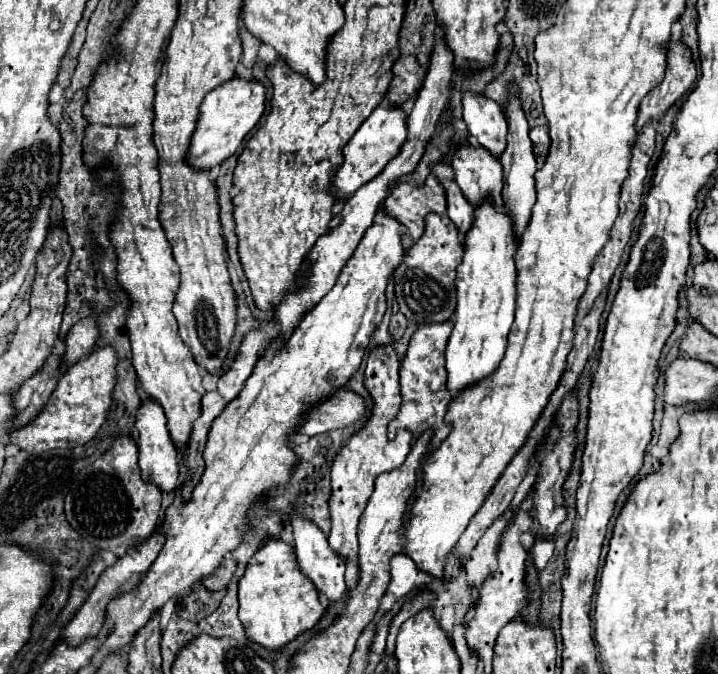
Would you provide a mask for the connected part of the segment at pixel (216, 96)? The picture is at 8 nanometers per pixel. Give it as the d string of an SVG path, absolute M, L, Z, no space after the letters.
M236 75L218 85L216 89L212 89L200 105L198 125L190 141L188 163L194 167L212 169L214 165L226 161L230 155L238 151L244 137L256 127L264 109L266 109L266 85L256 79L242 79Z

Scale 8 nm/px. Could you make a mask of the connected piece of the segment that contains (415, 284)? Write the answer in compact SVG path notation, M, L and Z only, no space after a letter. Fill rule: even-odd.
M442 179L442 185L444 185L446 197L448 197L446 215L436 215L436 213L426 215L424 235L406 251L402 265L394 271L396 297L398 297L400 311L416 325L444 323L454 315L454 309L456 309L456 287L454 287L456 267L462 263L462 257L464 257L462 241L466 239L466 233L474 225L474 207L464 199L458 185L448 179Z

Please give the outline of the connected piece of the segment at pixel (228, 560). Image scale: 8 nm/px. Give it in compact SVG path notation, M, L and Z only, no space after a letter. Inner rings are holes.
M226 555L224 561L222 561L222 565L210 577L206 577L202 583L212 593L220 591L220 589L226 589L226 585L230 583L234 571L236 571L236 559L234 559L234 555Z

